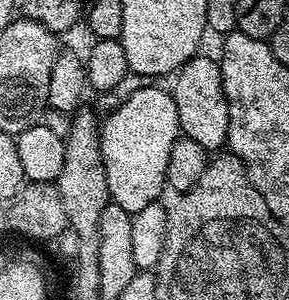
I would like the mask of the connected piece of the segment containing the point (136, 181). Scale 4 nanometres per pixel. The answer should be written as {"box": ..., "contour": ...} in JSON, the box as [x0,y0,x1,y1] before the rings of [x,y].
{"box":[100,86,181,214],"contour":[[[159,86],[136,91],[104,117],[100,130],[110,201],[131,214],[158,203],[161,191],[167,188],[165,175],[171,162],[171,146],[181,136],[179,110],[175,110],[172,91],[164,92]]]}

